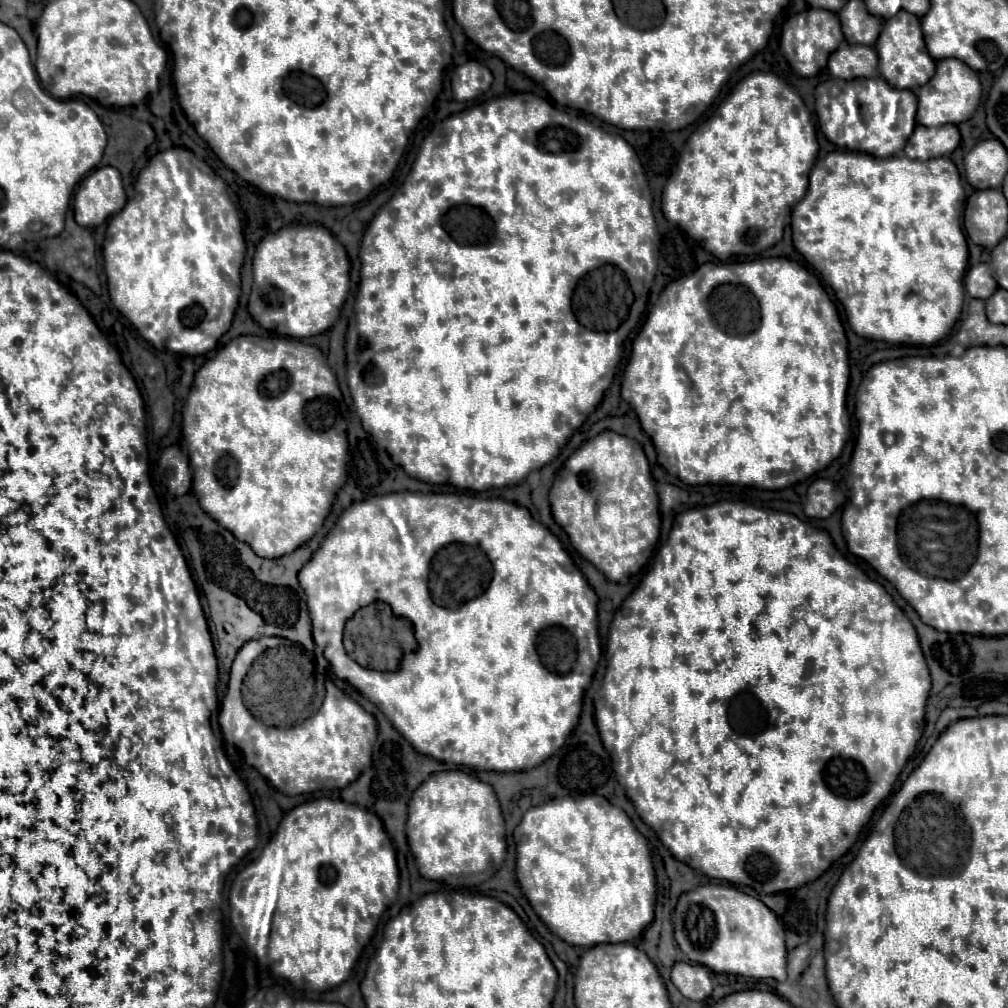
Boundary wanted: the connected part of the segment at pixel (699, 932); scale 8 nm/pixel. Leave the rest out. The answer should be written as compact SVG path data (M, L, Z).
M706 884L680 896L674 910L674 936L682 952L696 964L720 974L786 980L784 930L776 914L758 898L732 886Z

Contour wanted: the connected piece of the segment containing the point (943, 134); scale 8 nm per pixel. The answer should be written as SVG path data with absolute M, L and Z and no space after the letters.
M946 124L944 128L916 126L904 152L908 158L928 160L950 154L958 144L960 144L960 130L954 124Z

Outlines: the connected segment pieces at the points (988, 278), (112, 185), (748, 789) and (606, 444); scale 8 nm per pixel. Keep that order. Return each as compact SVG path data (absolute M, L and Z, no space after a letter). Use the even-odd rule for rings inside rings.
M976 264L968 270L968 274L966 274L966 292L972 298L986 300L988 296L992 296L996 292L996 288L998 288L998 284L996 284L988 264Z
M112 166L90 172L74 196L74 218L84 228L94 228L124 208L126 194L120 172Z
M723 501L720 504L704 506L698 510L688 510L676 516L676 524L672 526L672 532L668 536L667 542L659 550L657 558L652 564L652 568L647 572L640 586L622 602L620 610L614 614L614 620L610 624L610 638L606 646L606 674L604 674L604 684L602 684L602 694L596 700L596 726L598 726L598 735L606 752L612 758L612 768L615 775L620 780L624 780L628 798L636 806L636 812L648 824L656 834L660 834L662 844L672 852L672 856L690 868L702 870L710 878L726 880L738 886L752 886L758 894L776 894L784 890L798 888L806 882L816 880L822 872L830 868L834 860L838 860L842 854L850 850L850 846L856 842L860 828L867 824L873 818L878 806L884 806L889 797L894 792L894 785L897 781L905 781L910 773L917 767L917 761L912 759L916 746L922 737L925 725L926 701L928 692L930 692L930 672L926 666L926 660L922 656L918 636L906 614L892 602L890 594L884 590L884 586L872 582L866 578L866 574L844 560L844 556L836 550L832 544L832 538L824 530L816 530L814 526L798 520L792 514L786 512L776 512L776 510L764 510L750 506L746 502Z
M610 430L600 432L566 460L548 496L550 496L552 516L568 534L572 546L586 560L590 560L608 580L626 582L652 556L652 550L660 536L658 496L648 460L642 456L642 446L636 440Z

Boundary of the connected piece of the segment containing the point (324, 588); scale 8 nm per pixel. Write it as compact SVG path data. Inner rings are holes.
M392 492L392 494L384 494L384 496L372 496L362 502L350 504L342 512L342 516L336 520L334 528L324 538L322 546L314 552L314 556L300 570L298 580L308 598L310 618L320 620L320 624L324 626L324 630L328 634L328 644L324 648L324 656L330 662L334 674L342 680L348 680L370 702L374 702L388 716L388 720L394 724L394 728L418 752L432 756L440 762L464 764L464 766L472 766L478 770L492 770L492 772L528 770L528 768L536 768L546 758L550 758L554 752L558 752L564 746L570 732L574 730L574 726L578 724L584 690L590 684L602 654L597 631L598 596L586 582L584 574L574 566L574 562L570 560L566 550L560 546L560 540L550 530L536 524L530 518L530 512L526 508L520 508L520 506L500 500L500 498L482 500L482 498L458 496L458 494ZM372 600L382 600L382 602L390 604L392 612L396 616L408 618L416 630L418 650L406 654L400 662L400 668L394 672L378 672L378 670L362 668L358 662L354 662L346 654L346 650L342 646L342 628L344 628L346 620L350 620L358 608L372 604Z

